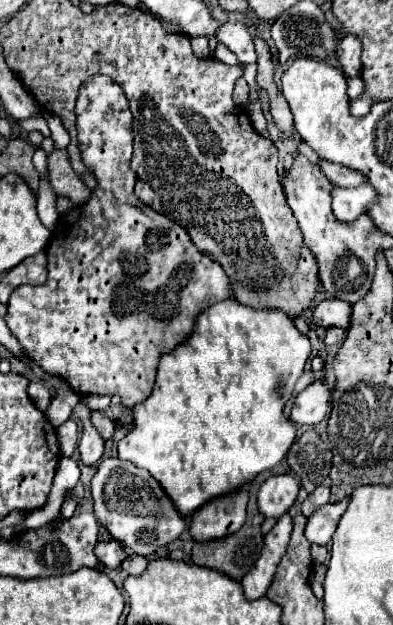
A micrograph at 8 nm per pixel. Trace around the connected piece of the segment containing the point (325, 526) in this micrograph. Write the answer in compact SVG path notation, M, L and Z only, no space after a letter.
M346 497L336 504L324 504L320 506L312 516L308 516L308 522L306 522L306 538L314 544L328 544L332 540L332 534L338 526L338 520L340 520L344 510L348 508L350 504L350 497Z

